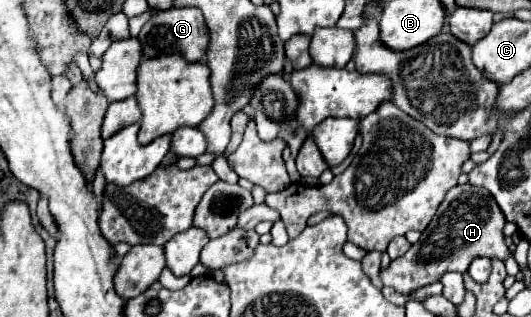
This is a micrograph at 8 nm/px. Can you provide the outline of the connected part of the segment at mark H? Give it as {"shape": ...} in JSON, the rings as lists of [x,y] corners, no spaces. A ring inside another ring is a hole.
{"shape":[[[471,183],[455,185],[439,205],[429,227],[423,231],[421,239],[409,247],[403,257],[397,257],[389,263],[387,269],[381,269],[383,285],[393,287],[401,295],[411,295],[423,285],[437,283],[447,271],[467,271],[475,257],[513,257],[503,237],[505,217],[491,193],[483,187]]]}

